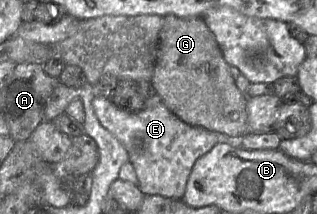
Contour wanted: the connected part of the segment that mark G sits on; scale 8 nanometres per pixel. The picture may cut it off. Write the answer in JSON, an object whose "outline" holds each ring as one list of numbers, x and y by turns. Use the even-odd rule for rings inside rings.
{"outline":[[163,16,156,65,150,82,167,109,187,125,228,136,248,134,247,96,237,88,231,66,224,59,213,33,201,17]]}

